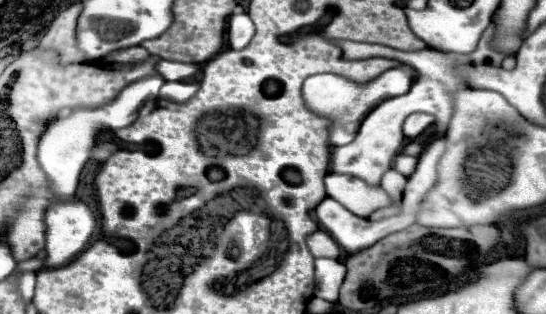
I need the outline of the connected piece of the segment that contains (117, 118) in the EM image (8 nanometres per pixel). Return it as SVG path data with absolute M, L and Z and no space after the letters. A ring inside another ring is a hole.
M150 75L146 79L134 81L128 87L124 87L118 97L102 107L96 109L74 109L70 117L52 121L38 143L38 163L44 169L44 173L50 179L50 187L55 194L65 198L74 196L78 187L80 171L84 169L86 161L90 159L90 149L94 147L100 131L116 131L120 127L132 125L136 119L140 119L142 113L150 113L154 107L142 107L150 99L158 99L158 91L164 85L164 79L158 75Z

